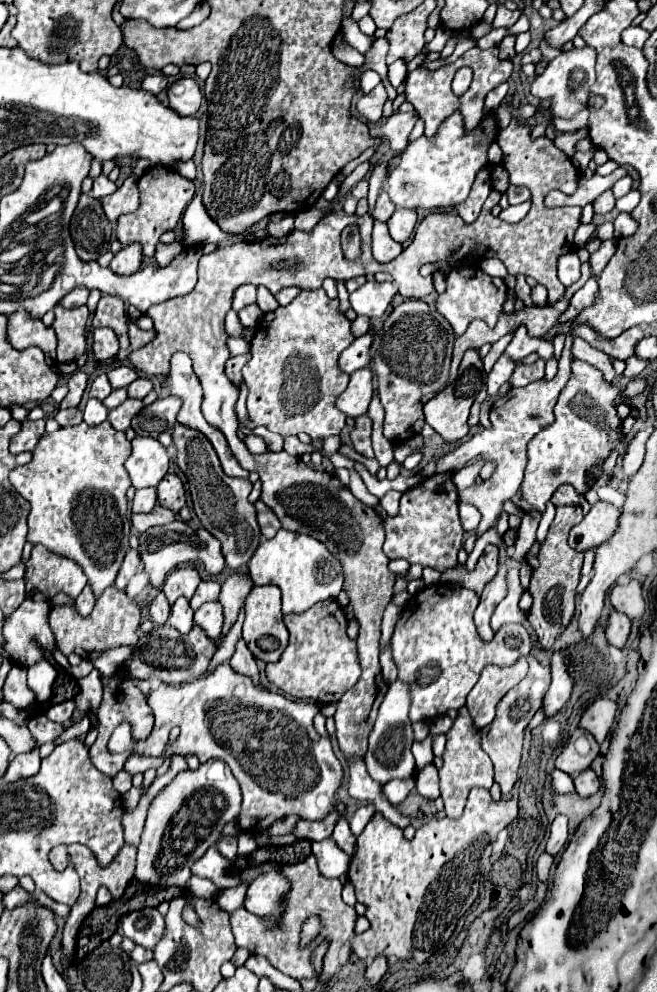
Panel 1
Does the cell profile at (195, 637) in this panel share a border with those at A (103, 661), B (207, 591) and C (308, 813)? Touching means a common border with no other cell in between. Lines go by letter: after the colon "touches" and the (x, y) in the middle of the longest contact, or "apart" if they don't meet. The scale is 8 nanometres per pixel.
A: touches (128, 657)
B: apart
C: touches (183, 682)

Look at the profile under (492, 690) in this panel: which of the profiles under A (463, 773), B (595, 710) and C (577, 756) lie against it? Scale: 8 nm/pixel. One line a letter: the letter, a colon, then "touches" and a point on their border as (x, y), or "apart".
A: touches (471, 718)
B: apart
C: apart

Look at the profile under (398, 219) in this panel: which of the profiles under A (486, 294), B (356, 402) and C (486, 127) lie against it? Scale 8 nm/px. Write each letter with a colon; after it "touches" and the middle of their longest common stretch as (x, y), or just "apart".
A: apart
B: apart
C: touches (406, 208)

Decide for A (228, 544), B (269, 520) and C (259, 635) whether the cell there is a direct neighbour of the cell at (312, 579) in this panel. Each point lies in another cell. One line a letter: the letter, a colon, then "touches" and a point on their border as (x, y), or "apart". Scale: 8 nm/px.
A: touches (254, 551)
B: touches (272, 536)
C: touches (279, 592)

